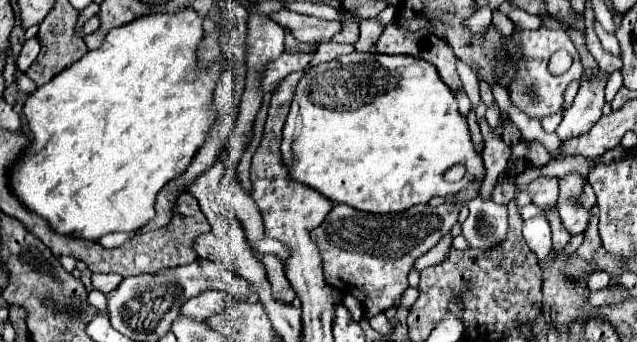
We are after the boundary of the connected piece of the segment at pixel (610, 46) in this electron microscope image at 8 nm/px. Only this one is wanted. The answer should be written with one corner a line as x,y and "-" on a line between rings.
595,21
595,33
597,33
597,37
599,37
599,41
601,41
601,45
603,45
605,51
609,51
609,53
613,53
613,55
619,55
617,37
611,35
611,33
607,33
607,31
601,27
599,21

